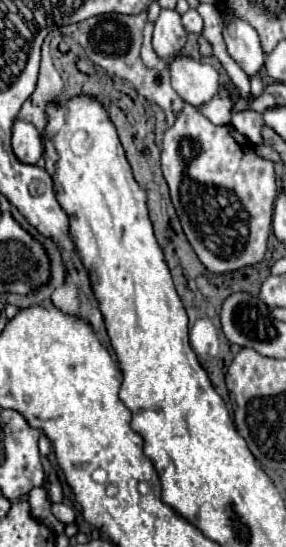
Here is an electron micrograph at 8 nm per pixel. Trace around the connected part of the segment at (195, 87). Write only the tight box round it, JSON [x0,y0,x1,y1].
[170,58,220,106]

